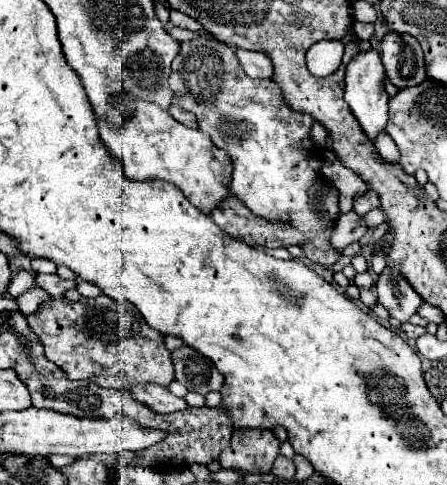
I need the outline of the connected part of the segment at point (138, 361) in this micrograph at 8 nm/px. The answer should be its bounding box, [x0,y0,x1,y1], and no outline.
[27,295,173,389]

